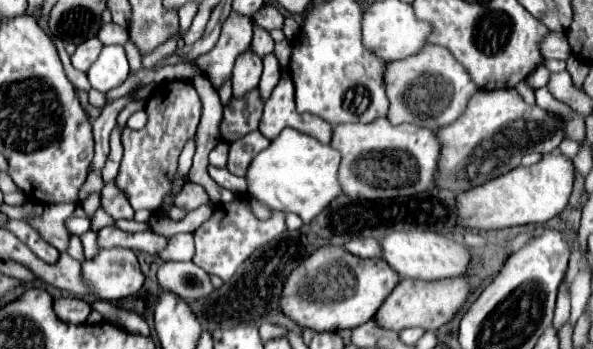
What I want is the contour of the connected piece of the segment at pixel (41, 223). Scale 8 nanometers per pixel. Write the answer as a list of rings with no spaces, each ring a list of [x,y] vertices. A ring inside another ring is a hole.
[[[46,204],[42,216],[30,216],[26,222],[54,248],[66,252],[70,234],[64,228],[64,220],[72,216],[78,204]]]

